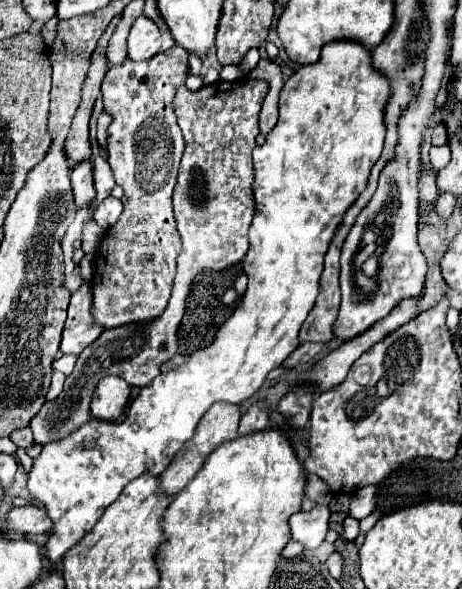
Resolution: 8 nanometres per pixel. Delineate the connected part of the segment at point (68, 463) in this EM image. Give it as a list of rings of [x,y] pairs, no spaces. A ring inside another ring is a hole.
[[[341,40],[325,44],[321,58],[315,64],[301,66],[279,94],[279,122],[265,136],[261,146],[253,148],[253,198],[255,216],[249,228],[249,252],[243,258],[243,272],[247,274],[247,292],[237,304],[235,312],[219,328],[211,346],[193,352],[187,362],[167,374],[155,376],[139,390],[131,402],[127,416],[121,422],[89,420],[69,436],[49,442],[33,460],[29,474],[31,496],[47,508],[53,520],[53,532],[45,544],[45,552],[53,564],[59,564],[69,548],[73,548],[103,516],[105,508],[117,500],[121,490],[145,472],[159,476],[177,450],[193,438],[201,416],[215,402],[241,404],[251,398],[265,382],[267,374],[281,366],[283,360],[299,346],[297,334],[307,314],[315,306],[319,294],[319,278],[323,270],[323,256],[339,228],[347,208],[361,196],[367,186],[373,164],[383,150],[385,126],[383,106],[389,98],[389,80],[371,66],[371,52],[357,42]]]

